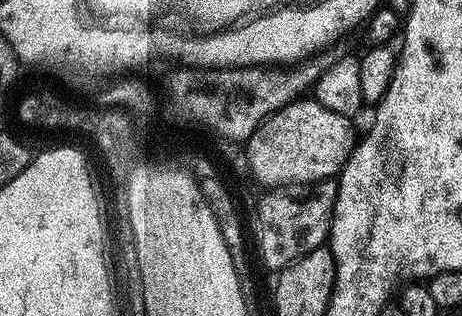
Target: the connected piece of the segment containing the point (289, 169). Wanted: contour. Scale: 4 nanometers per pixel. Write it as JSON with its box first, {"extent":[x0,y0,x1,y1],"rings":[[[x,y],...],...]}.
{"extent":[247,101,358,182],"rings":[[[304,101],[283,106],[247,139],[250,161],[256,166],[259,178],[268,178],[268,182],[300,182],[300,178],[319,182],[339,175],[347,164],[352,147],[358,141],[357,135],[352,135],[353,119],[346,114],[330,112],[321,102]]]}

